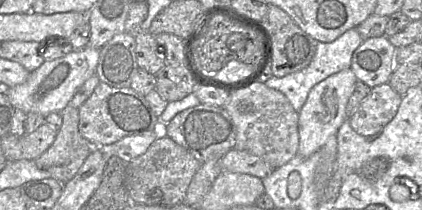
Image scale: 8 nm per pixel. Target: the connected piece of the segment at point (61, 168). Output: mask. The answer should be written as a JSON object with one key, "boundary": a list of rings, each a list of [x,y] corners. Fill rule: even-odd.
{"boundary":[[[69,104],[60,114],[63,122],[54,142],[35,163],[48,171],[50,178],[65,184],[76,175],[93,148],[79,132],[79,108]]]}

